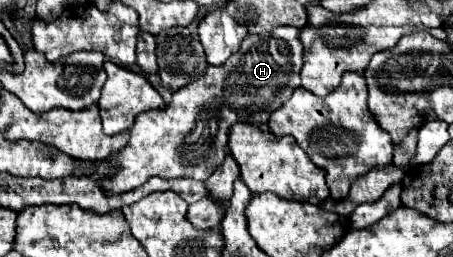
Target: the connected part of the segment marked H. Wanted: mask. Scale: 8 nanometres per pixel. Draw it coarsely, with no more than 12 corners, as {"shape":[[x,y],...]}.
{"shape":[[300,28],[246,36],[138,114],[106,192],[206,180],[300,86]]}

